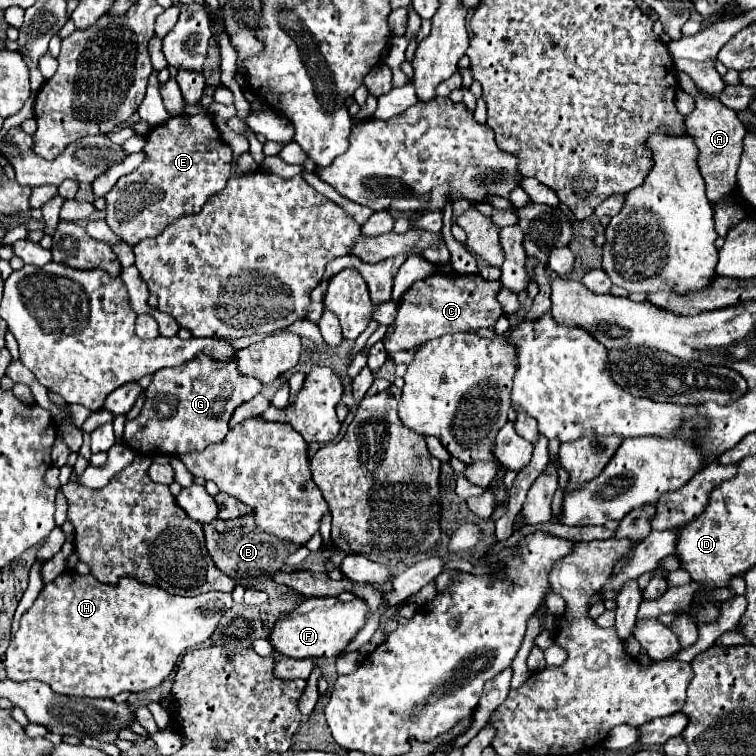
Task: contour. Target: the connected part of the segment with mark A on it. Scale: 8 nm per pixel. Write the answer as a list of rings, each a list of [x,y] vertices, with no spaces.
[[[684,72],[678,74],[678,84],[684,92],[692,94],[696,100],[696,110],[692,114],[686,116],[686,134],[694,138],[696,146],[698,146],[698,168],[702,172],[702,178],[706,180],[706,194],[708,200],[712,204],[716,204],[718,200],[726,198],[728,194],[732,194],[738,186],[736,182],[736,170],[740,164],[740,152],[742,152],[742,136],[746,134],[744,124],[738,120],[736,112],[726,108],[722,102],[712,100],[712,98],[702,98],[700,90],[696,88],[696,84],[692,84],[692,78]]]

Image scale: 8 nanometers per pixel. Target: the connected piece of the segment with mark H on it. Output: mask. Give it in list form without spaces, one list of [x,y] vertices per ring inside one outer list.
[[[62,572],[52,584],[44,586],[32,608],[20,618],[20,628],[12,634],[6,652],[8,678],[16,682],[40,680],[54,692],[88,698],[114,698],[124,690],[150,690],[168,678],[182,652],[198,648],[212,636],[222,614],[232,608],[232,604],[232,594],[226,592],[206,592],[186,598],[140,584],[138,580],[126,578],[118,584],[102,584],[92,574],[80,576],[76,572]]]

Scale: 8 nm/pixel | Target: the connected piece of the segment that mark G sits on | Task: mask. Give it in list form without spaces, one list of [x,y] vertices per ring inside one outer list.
[[[198,354],[194,360],[190,360],[188,364],[180,364],[176,368],[162,368],[160,372],[154,374],[150,386],[146,388],[146,400],[142,406],[142,412],[136,420],[126,422],[124,428],[124,444],[128,448],[132,448],[138,454],[170,454],[170,456],[178,456],[190,450],[204,450],[206,446],[224,440],[226,432],[228,432],[228,420],[232,416],[232,412],[252,400],[258,392],[262,390],[260,380],[248,378],[238,370],[238,362],[236,358],[222,362],[222,360],[212,360],[208,354]]]

